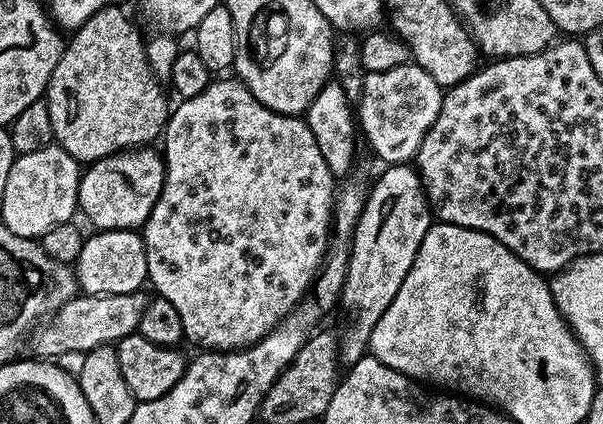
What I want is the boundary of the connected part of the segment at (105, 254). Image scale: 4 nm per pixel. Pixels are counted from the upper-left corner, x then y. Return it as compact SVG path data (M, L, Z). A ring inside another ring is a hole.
M137 230L94 231L85 241L75 265L77 287L87 296L131 294L148 281L145 238Z

